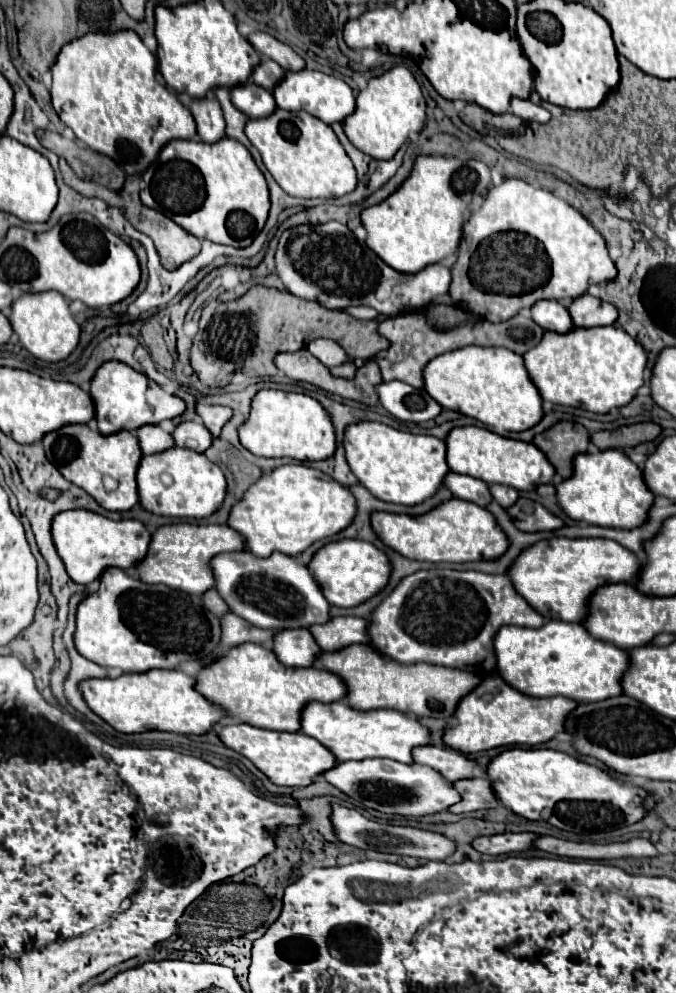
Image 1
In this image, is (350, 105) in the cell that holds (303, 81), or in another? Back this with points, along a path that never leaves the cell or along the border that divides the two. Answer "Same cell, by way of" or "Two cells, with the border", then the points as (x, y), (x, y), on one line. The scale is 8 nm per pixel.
Same cell, by way of (334, 95)

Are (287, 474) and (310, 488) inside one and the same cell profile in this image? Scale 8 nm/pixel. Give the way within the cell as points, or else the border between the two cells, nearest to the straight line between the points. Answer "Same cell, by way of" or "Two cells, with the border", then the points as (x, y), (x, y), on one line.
Same cell, by way of (298, 482)

